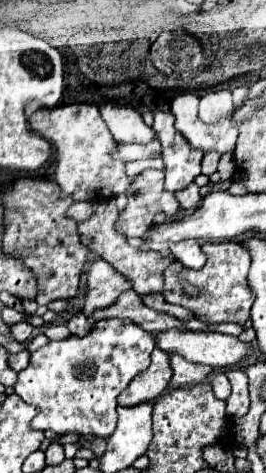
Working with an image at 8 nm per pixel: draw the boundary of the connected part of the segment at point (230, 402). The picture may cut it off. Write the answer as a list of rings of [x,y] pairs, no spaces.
[[[232,369],[226,373],[230,383],[232,383],[232,393],[230,397],[226,399],[226,413],[232,417],[232,419],[238,419],[242,415],[248,413],[248,407],[250,407],[250,399],[248,399],[248,377],[242,369]]]

